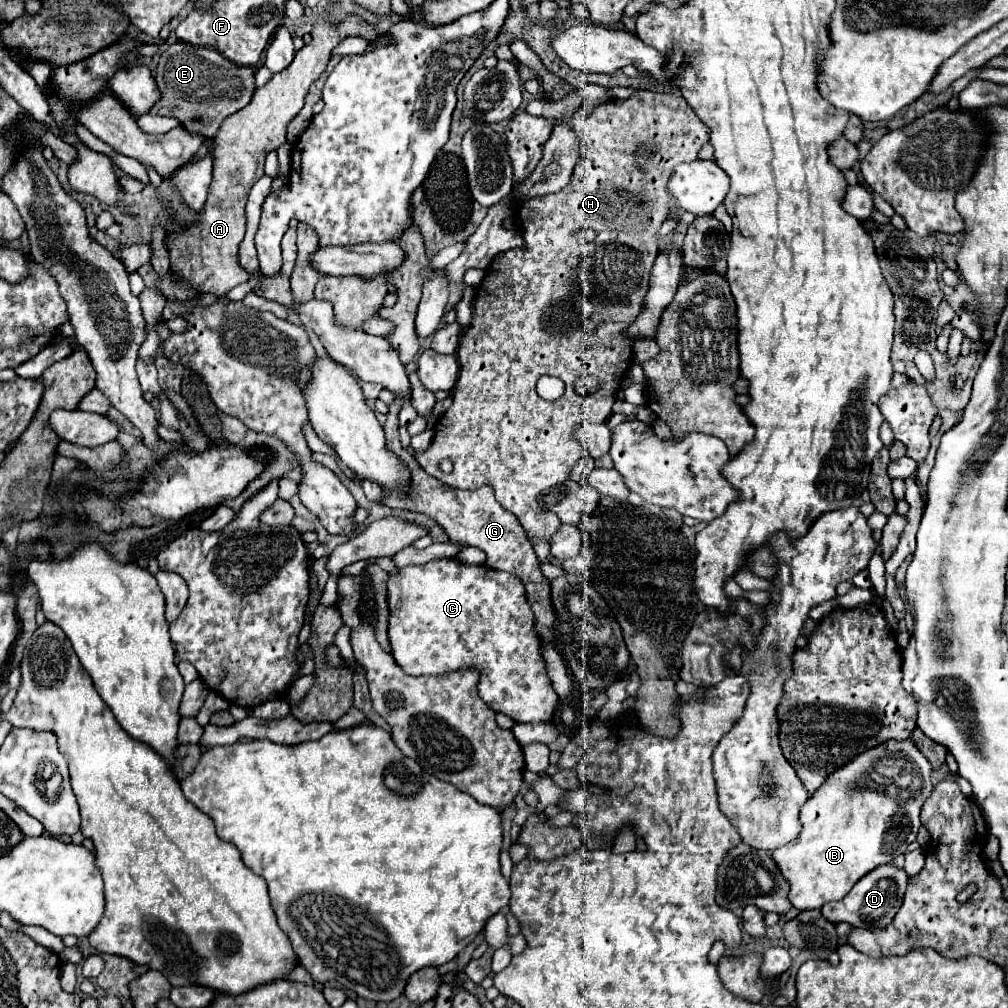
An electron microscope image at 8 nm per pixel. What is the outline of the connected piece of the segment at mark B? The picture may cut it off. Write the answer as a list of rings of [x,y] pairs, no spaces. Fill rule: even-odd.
[[[903,740],[903,752],[891,752],[885,744],[875,746],[833,772],[833,776],[829,776],[829,780],[825,780],[825,784],[821,784],[821,788],[817,788],[817,792],[811,794],[803,804],[803,830],[799,838],[787,846],[773,850],[771,854],[789,884],[789,902],[793,904],[793,908],[799,912],[819,910],[825,902],[841,900],[873,868],[893,864],[897,856],[905,854],[907,846],[917,838],[917,830],[921,826],[921,806],[929,798],[931,790],[931,764],[911,740]],[[873,766],[875,788],[871,790],[867,788],[867,782]]]

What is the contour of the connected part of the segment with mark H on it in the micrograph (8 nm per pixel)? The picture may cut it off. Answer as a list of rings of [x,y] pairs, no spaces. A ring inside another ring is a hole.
[[[641,90],[641,92],[635,92],[631,98],[627,100],[611,100],[611,104],[601,104],[597,108],[593,108],[591,112],[587,110],[581,110],[577,112],[573,118],[565,120],[565,124],[569,128],[573,128],[579,136],[579,146],[581,146],[581,156],[575,164],[575,172],[571,176],[571,182],[555,192],[555,194],[547,194],[547,196],[535,196],[535,198],[525,198],[521,202],[515,204],[513,208],[513,214],[515,214],[515,220],[517,220],[517,226],[525,238],[525,244],[527,248],[511,248],[511,250],[505,250],[501,254],[497,254],[493,258],[493,262],[489,264],[487,268],[487,274],[483,278],[483,282],[475,288],[475,298],[473,298],[473,318],[471,318],[471,324],[469,328],[463,332],[461,336],[461,342],[459,342],[459,348],[457,348],[457,360],[459,360],[459,378],[457,378],[457,384],[455,384],[455,390],[453,390],[453,404],[451,408],[439,418],[439,422],[435,424],[435,436],[433,436],[433,442],[431,446],[423,452],[423,454],[415,454],[419,466],[433,478],[441,480],[443,484],[447,486],[453,486],[453,488],[481,488],[481,486],[493,486],[495,490],[495,498],[497,502],[513,512],[521,526],[525,528],[525,532],[529,536],[539,536],[543,540],[551,540],[551,534],[559,528],[559,520],[555,514],[539,508],[539,502],[537,502],[537,496],[543,492],[543,488],[551,488],[559,482],[565,482],[567,476],[569,476],[569,470],[575,466],[575,462],[585,454],[585,448],[581,444],[577,444],[573,440],[573,428],[577,424],[583,424],[583,422],[591,422],[591,424],[599,424],[599,422],[605,422],[609,416],[611,416],[611,406],[615,402],[615,392],[617,388],[621,386],[629,366],[631,366],[631,358],[633,358],[633,340],[625,340],[625,328],[629,328],[629,324],[633,324],[633,320],[639,316],[643,304],[645,304],[645,294],[647,294],[647,286],[649,286],[649,272],[653,268],[653,262],[655,262],[655,256],[659,252],[659,242],[657,242],[657,230],[659,226],[663,224],[663,220],[667,218],[669,214],[669,204],[675,204],[673,198],[669,196],[667,192],[667,180],[671,178],[673,174],[673,168],[681,162],[693,162],[697,160],[697,152],[701,150],[701,146],[709,140],[709,128],[697,120],[697,114],[689,108],[689,104],[685,104],[685,98],[681,96],[673,96],[673,94],[661,94],[661,92],[655,92],[655,90]],[[641,148],[647,148],[649,150],[649,162],[645,162],[643,166],[635,162],[635,154],[641,150]],[[583,228],[591,228],[597,238],[595,242],[591,242],[589,248],[579,248],[581,242],[575,238],[575,234]],[[541,374],[551,374],[551,376],[559,376],[563,382],[565,382],[565,394],[555,400],[555,402],[547,402],[547,400],[541,400],[539,394],[535,392],[535,384],[537,380],[541,378]],[[581,374],[595,374],[599,376],[599,380],[603,382],[601,390],[593,396],[579,396],[577,390],[575,390],[575,378],[581,376]],[[443,458],[449,458],[453,462],[453,472],[451,474],[443,474],[437,464],[439,460]]]

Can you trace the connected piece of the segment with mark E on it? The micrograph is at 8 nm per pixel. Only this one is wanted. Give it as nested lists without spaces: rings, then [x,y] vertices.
[[[185,42],[171,44],[159,60],[155,80],[163,98],[153,106],[151,114],[171,116],[181,122],[185,130],[201,136],[215,136],[221,122],[245,108],[255,92],[255,72],[249,66],[237,66],[225,60],[213,48],[201,48]]]

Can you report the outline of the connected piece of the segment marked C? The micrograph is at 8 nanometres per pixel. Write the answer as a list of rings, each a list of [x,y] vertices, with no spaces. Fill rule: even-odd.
[[[437,558],[421,566],[403,566],[387,580],[389,600],[389,644],[391,656],[409,676],[445,674],[445,670],[477,668],[481,672],[479,696],[483,702],[511,716],[515,722],[549,722],[559,704],[541,656],[541,640],[535,630],[533,610],[525,598],[521,580],[509,572],[499,572],[487,564],[471,566],[457,558]]]

